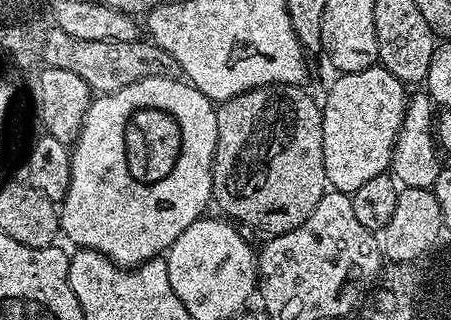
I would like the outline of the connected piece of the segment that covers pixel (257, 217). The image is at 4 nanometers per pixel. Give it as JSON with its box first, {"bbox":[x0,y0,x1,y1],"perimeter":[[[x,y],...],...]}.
{"bbox":[211,86,329,236],"perimeter":[[[262,86],[261,88],[253,88],[249,92],[241,92],[229,100],[218,103],[215,108],[215,115],[217,116],[217,144],[215,145],[215,155],[211,165],[211,197],[214,205],[219,205],[224,210],[222,213],[228,219],[234,220],[236,223],[244,222],[245,225],[252,226],[255,230],[260,230],[263,236],[284,234],[301,224],[305,224],[305,220],[309,220],[309,216],[313,216],[313,208],[317,208],[317,204],[321,204],[323,195],[329,189],[327,177],[325,176],[323,111],[320,103],[318,101],[314,102],[305,91],[306,89],[303,86]]]}

